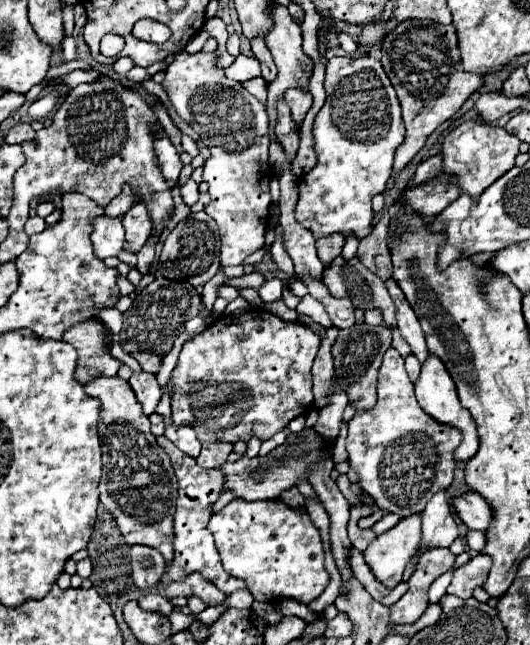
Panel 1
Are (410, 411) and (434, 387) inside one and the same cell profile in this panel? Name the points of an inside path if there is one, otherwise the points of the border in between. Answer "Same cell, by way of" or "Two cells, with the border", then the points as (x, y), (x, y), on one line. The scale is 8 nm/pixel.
Two cells, with the border (414, 383), (414, 391), (419, 406), (437, 422), (453, 426), (453, 428), (461, 431), (462, 442), (454, 453), (456, 463)

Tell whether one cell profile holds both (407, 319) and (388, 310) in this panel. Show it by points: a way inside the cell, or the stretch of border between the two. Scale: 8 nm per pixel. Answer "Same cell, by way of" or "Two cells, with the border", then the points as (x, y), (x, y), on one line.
Two cells, with the border (386, 281), (387, 290), (396, 306), (396, 319), (399, 330), (402, 337), (411, 347), (412, 355)

